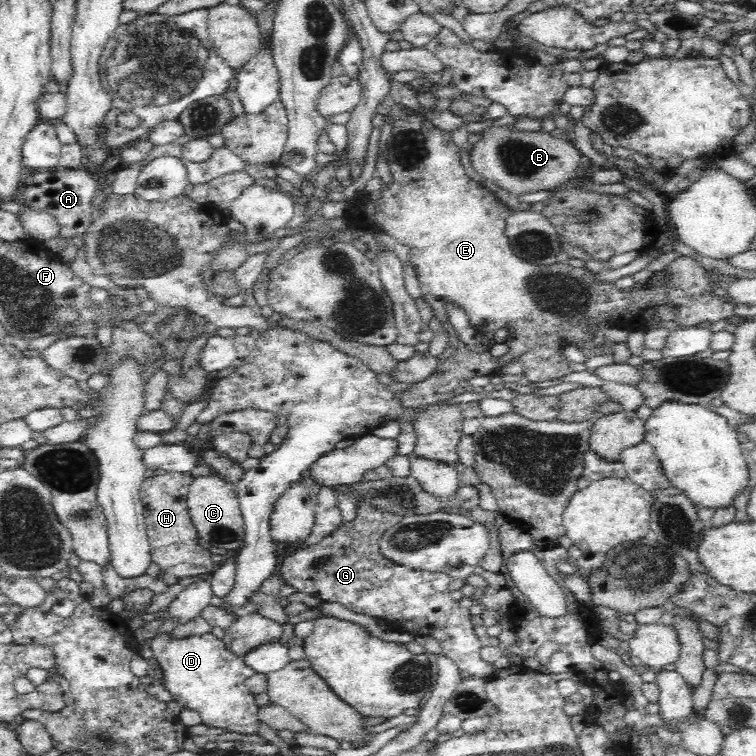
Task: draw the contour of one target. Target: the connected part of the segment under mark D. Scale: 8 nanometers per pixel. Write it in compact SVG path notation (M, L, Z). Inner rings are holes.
M212 633L192 635L181 639L171 639L168 634L156 636L150 643L153 657L159 662L163 670L163 684L167 693L183 709L196 710L201 714L201 723L205 731L211 728L222 728L238 734L258 734L259 707L256 705L255 696L244 684L247 678L254 676L256 672L248 666L243 657L237 657L226 648L226 643Z

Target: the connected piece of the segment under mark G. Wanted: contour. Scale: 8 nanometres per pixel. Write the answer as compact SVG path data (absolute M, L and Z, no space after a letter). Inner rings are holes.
M360 505L355 521L344 521L330 536L317 544L298 548L289 554L280 564L278 575L285 580L285 584L293 586L296 592L318 596L321 602L340 602L350 610L386 621L391 629L410 632L414 636L432 636L441 645L442 654L453 660L462 672L472 677L488 678L494 669L492 664L485 663L480 657L480 649L483 646L470 623L469 609L458 605L450 595L448 585L451 578L444 573L411 570L380 555L378 540L388 528L398 524L400 519L400 516L381 513L370 505Z

